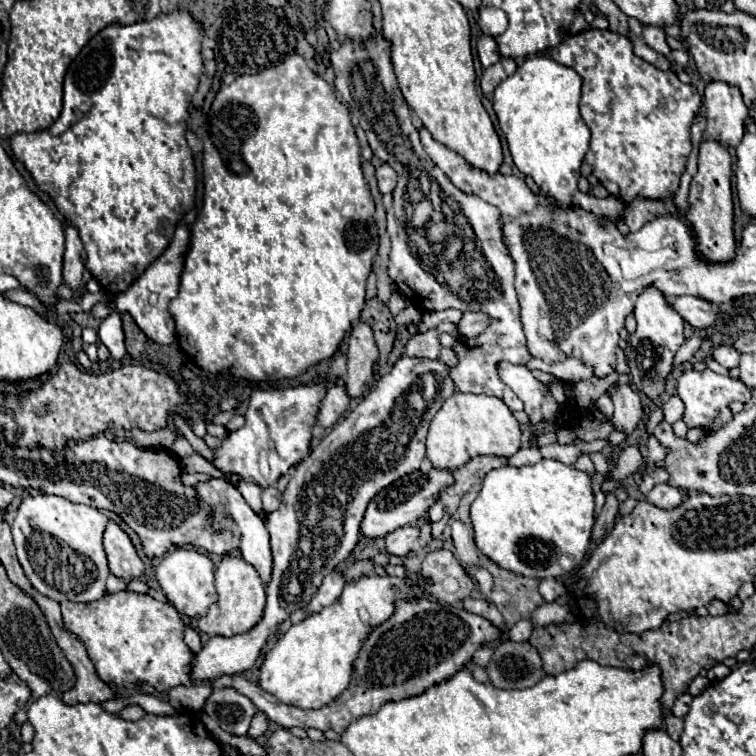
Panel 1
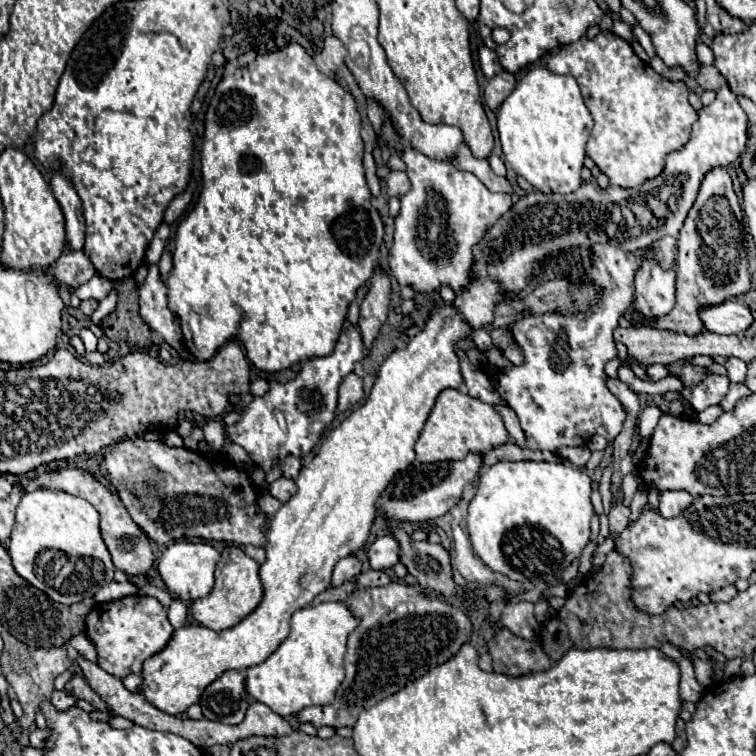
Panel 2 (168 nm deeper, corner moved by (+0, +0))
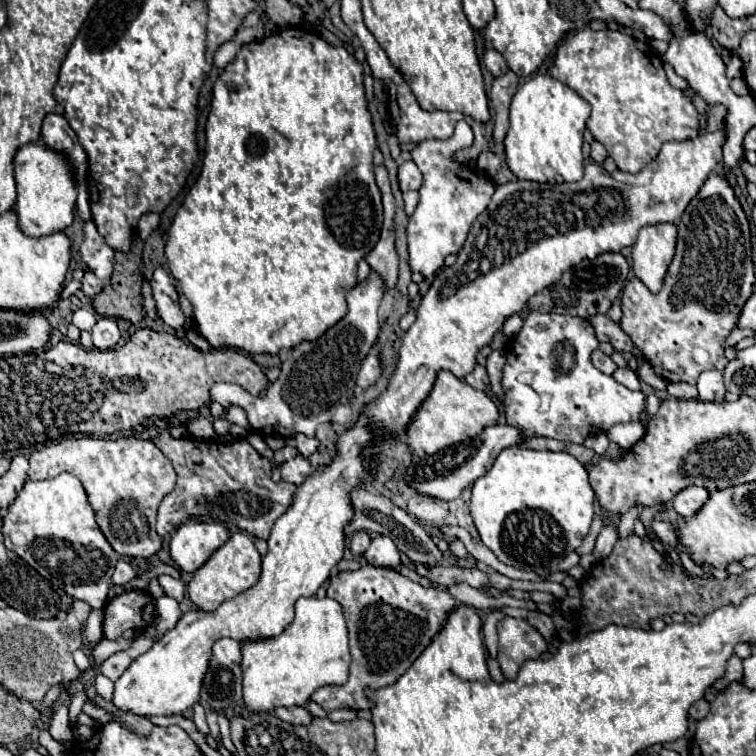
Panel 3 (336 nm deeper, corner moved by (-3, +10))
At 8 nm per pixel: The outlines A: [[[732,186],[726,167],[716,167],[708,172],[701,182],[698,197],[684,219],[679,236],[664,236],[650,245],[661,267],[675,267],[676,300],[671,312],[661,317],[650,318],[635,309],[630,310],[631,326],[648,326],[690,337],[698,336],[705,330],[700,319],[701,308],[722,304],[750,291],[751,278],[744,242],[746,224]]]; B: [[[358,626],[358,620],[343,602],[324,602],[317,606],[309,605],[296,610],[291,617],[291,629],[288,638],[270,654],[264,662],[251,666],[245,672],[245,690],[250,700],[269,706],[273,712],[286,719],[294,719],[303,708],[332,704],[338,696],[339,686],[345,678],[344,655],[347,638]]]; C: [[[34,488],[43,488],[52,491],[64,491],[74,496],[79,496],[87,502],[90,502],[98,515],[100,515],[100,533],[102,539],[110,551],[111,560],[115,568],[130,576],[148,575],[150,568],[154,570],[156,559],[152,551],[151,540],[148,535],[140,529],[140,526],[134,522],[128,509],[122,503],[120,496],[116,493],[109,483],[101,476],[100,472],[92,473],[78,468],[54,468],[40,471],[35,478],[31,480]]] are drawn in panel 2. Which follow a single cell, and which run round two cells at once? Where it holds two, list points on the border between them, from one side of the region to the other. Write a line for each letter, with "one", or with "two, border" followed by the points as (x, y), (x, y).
A: two, border (677, 238), (676, 255), (674, 257), (675, 266)
B: one
C: one

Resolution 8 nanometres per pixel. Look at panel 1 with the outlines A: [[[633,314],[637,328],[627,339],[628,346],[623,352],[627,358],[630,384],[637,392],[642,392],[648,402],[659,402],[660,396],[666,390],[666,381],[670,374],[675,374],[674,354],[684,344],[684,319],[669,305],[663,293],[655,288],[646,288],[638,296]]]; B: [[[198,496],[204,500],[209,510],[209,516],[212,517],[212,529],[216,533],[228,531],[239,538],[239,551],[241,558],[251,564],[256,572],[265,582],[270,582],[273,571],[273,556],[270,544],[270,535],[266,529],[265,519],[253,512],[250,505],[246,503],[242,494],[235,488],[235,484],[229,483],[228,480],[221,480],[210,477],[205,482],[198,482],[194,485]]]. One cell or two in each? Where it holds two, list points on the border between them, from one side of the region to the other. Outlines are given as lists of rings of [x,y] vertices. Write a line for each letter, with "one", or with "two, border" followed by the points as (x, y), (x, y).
A: one
B: one

